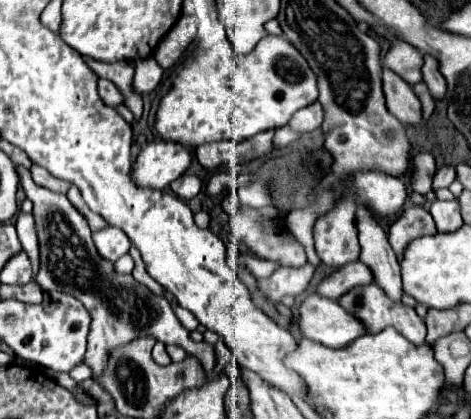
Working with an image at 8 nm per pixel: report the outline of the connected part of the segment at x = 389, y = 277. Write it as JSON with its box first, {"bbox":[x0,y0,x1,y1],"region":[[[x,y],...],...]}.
{"bbox":[355,205,401,301],"region":[[[357,205],[355,213],[357,237],[361,243],[361,261],[371,267],[375,283],[393,299],[401,301],[401,267],[387,241],[385,229],[379,219],[367,207]]]}

